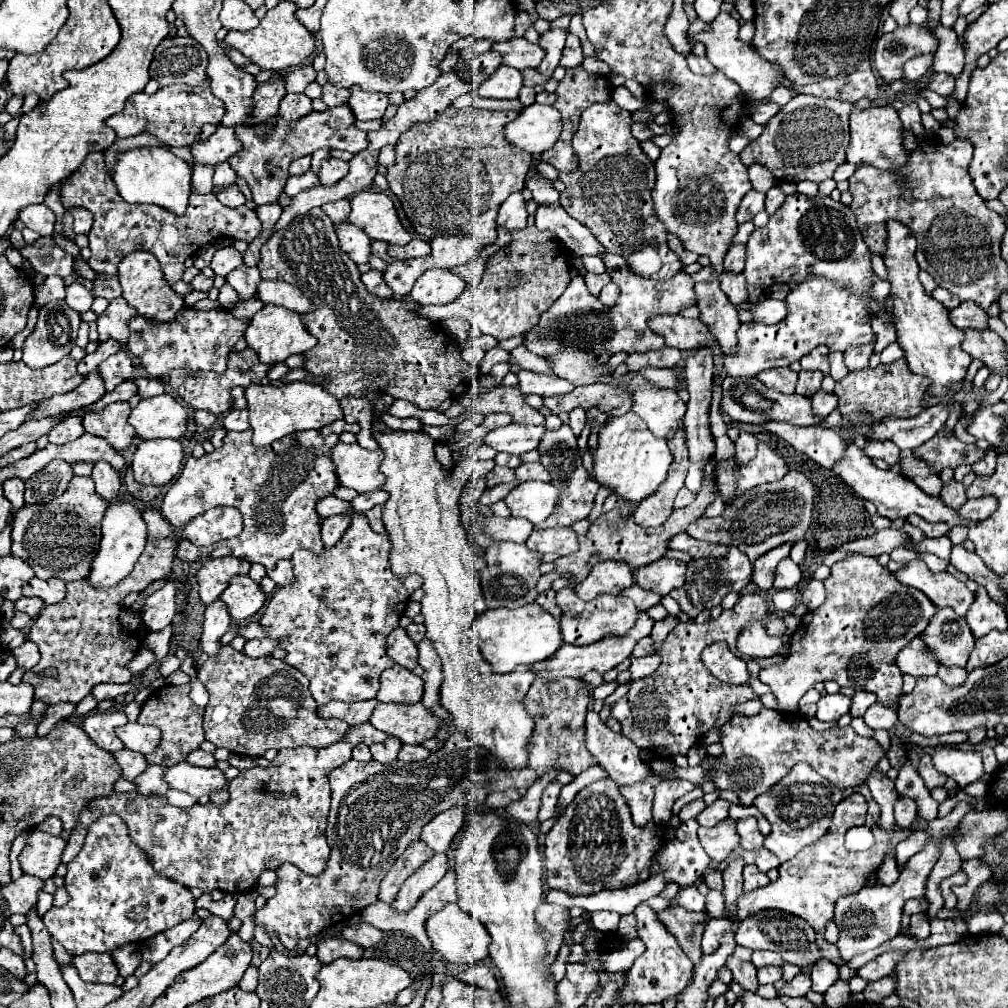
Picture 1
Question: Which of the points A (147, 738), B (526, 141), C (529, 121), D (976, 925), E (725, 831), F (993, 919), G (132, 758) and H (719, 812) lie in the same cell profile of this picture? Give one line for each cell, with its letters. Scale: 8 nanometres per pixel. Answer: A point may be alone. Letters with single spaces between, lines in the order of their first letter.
A
B C
D F
E
G
H

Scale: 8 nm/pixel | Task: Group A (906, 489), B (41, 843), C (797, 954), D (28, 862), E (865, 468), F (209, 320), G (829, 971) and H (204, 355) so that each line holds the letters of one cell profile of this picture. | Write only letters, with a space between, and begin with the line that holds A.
A E
B D
C
F H
G

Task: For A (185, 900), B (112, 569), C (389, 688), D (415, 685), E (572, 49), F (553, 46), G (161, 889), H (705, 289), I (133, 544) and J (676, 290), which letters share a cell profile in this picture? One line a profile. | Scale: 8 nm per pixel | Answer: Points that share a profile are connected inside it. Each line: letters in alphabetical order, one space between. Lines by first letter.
A G
B I
C D
E
F
H
J

